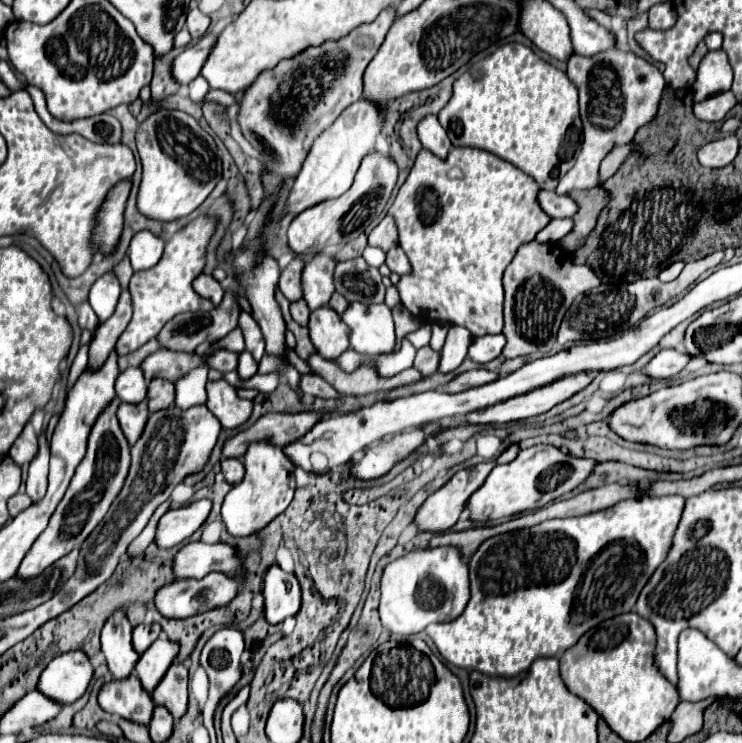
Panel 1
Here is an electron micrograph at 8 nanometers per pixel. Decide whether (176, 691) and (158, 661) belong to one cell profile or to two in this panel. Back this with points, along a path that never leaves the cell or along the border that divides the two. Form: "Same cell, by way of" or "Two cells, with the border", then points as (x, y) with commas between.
Two cells, with the border (151, 694), (156, 685), (160, 684), (162, 677), (168, 672), (170, 665), (176, 660)

